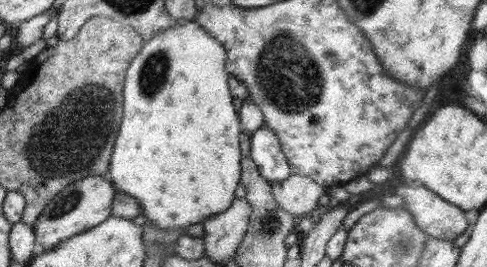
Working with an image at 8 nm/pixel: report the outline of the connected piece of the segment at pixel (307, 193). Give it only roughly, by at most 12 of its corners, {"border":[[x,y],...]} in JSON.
{"border":[[291,174],[270,182],[279,207],[298,219],[328,188]]}

